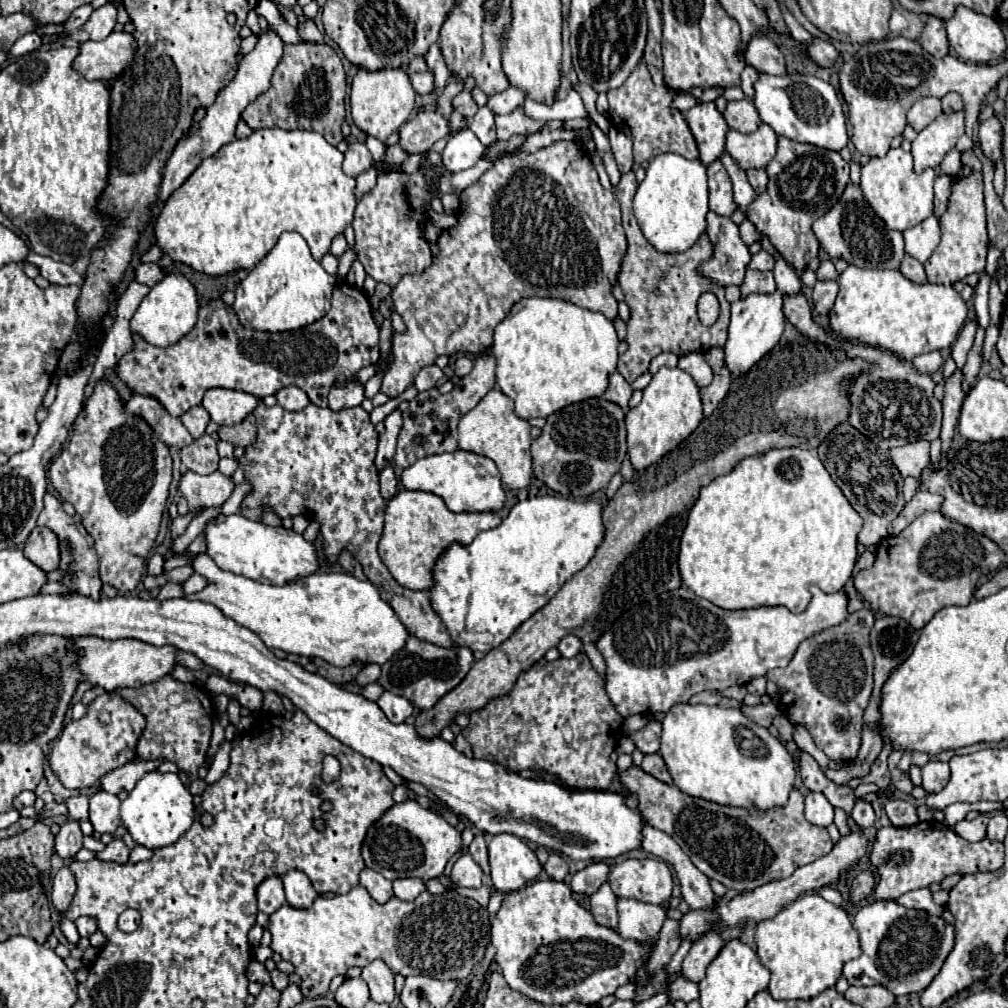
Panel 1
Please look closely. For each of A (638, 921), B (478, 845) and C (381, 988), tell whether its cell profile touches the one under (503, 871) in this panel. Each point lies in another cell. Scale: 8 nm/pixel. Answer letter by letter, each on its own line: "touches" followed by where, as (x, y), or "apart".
A: apart
B: touches (488, 859)
C: apart

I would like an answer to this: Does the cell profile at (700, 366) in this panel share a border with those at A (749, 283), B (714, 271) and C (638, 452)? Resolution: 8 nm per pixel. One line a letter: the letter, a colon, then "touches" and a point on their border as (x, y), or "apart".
A: apart
B: apart
C: touches (689, 375)

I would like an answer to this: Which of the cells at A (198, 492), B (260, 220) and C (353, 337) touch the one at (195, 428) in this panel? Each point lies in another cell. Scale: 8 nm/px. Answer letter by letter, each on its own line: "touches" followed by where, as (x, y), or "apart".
A: apart
B: apart
C: touches (188, 409)

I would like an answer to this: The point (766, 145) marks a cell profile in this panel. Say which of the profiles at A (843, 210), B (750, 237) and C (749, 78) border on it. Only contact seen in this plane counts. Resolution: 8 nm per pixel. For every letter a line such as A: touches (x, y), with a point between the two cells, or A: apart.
A: apart
B: apart
C: apart

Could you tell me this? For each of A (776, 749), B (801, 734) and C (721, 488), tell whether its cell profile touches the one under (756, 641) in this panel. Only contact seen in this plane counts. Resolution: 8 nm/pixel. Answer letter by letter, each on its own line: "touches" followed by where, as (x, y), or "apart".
A: touches (673, 706)
B: apart
C: touches (750, 607)

